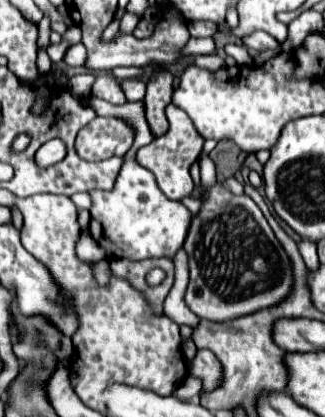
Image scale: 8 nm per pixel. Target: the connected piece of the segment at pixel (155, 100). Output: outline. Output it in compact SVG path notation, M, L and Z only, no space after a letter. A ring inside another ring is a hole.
M157 67L147 81L147 95L143 103L145 103L145 117L149 123L149 129L155 137L163 135L167 129L165 107L171 103L171 95L173 95L171 81L173 81L173 75L165 67Z

